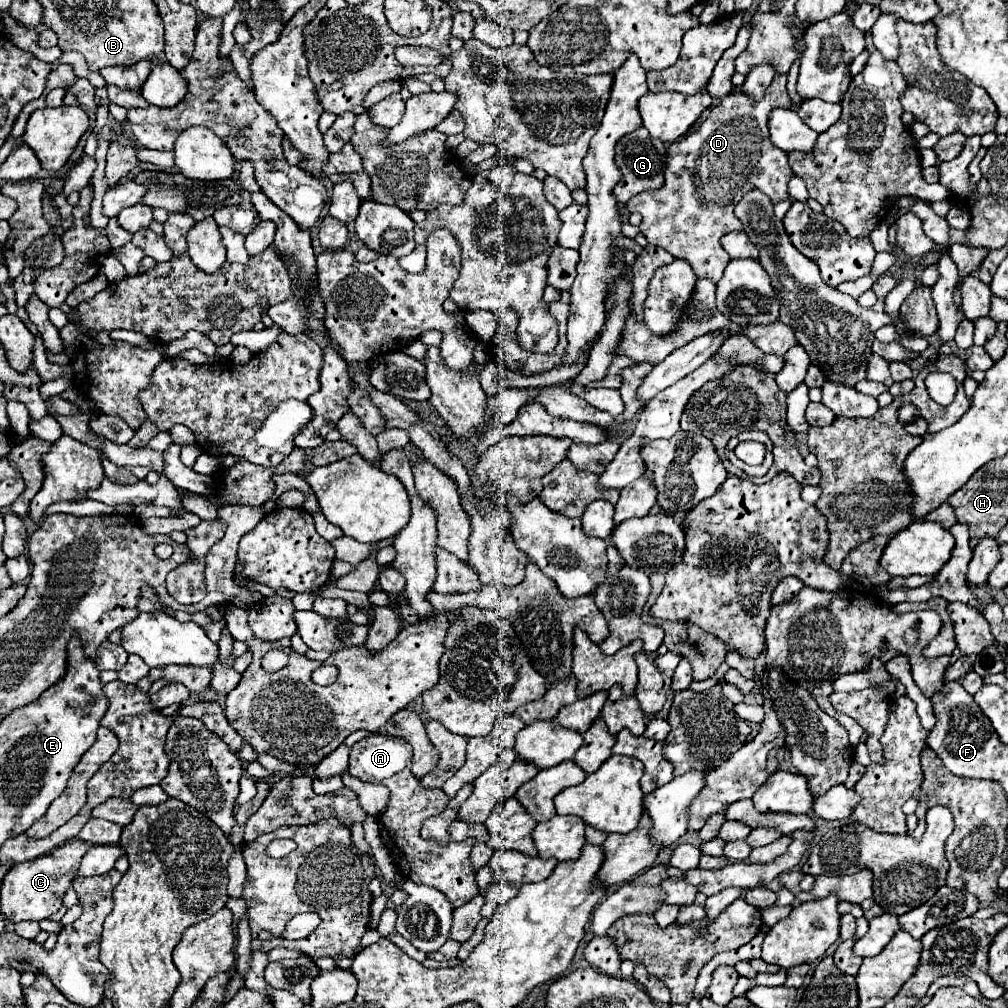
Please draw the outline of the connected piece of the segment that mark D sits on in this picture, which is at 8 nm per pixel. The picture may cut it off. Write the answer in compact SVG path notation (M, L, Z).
M774 76L772 84L766 88L766 94L762 102L750 102L746 94L732 92L726 98L720 100L718 106L710 108L708 116L700 124L700 128L686 138L680 138L678 142L670 144L668 148L668 164L666 164L666 182L658 190L648 190L640 192L630 198L626 208L630 212L640 212L642 214L642 224L640 232L646 236L648 244L660 246L666 252L670 252L674 258L684 258L692 264L694 272L698 278L710 278L718 282L722 278L722 272L726 264L730 262L730 256L726 250L722 250L720 238L728 232L742 230L740 220L734 216L734 206L740 202L740 198L754 190L760 188L764 194L772 198L772 202L780 202L788 198L786 184L792 178L792 170L788 166L788 154L784 150L778 150L768 136L768 114L774 108L794 108L794 104L788 98L786 92L786 76Z

